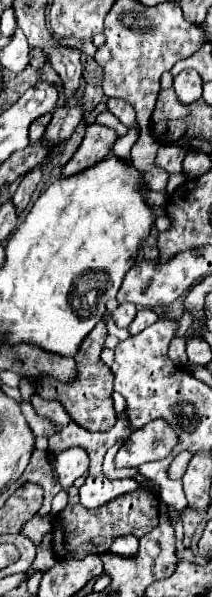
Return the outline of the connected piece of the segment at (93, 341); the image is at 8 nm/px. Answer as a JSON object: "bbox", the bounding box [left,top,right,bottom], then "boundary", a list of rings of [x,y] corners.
{"bbox":[38,321,116,431],"boundary":[[[100,321],[90,335],[82,341],[78,353],[76,353],[76,363],[80,367],[80,375],[74,383],[70,385],[62,385],[62,383],[54,383],[54,381],[42,381],[38,383],[38,393],[42,395],[42,399],[48,401],[58,401],[64,411],[70,415],[70,419],[74,423],[78,423],[80,427],[84,427],[86,431],[108,431],[114,427],[116,423],[116,413],[114,413],[114,405],[112,405],[112,383],[114,383],[114,375],[112,371],[102,363],[100,359],[100,351],[104,349],[104,339],[106,339],[106,325],[104,321]]]}

